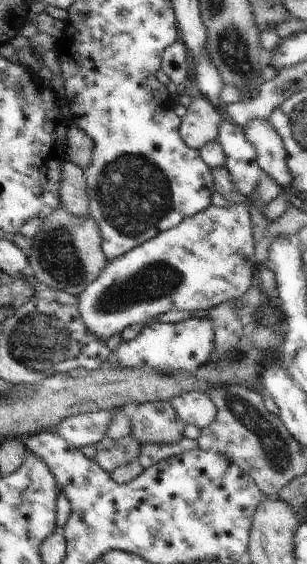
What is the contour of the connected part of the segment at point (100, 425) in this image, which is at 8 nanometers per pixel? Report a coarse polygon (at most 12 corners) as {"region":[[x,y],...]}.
{"region":[[98,410],[70,416],[57,433],[79,450],[98,444],[113,412]]}

